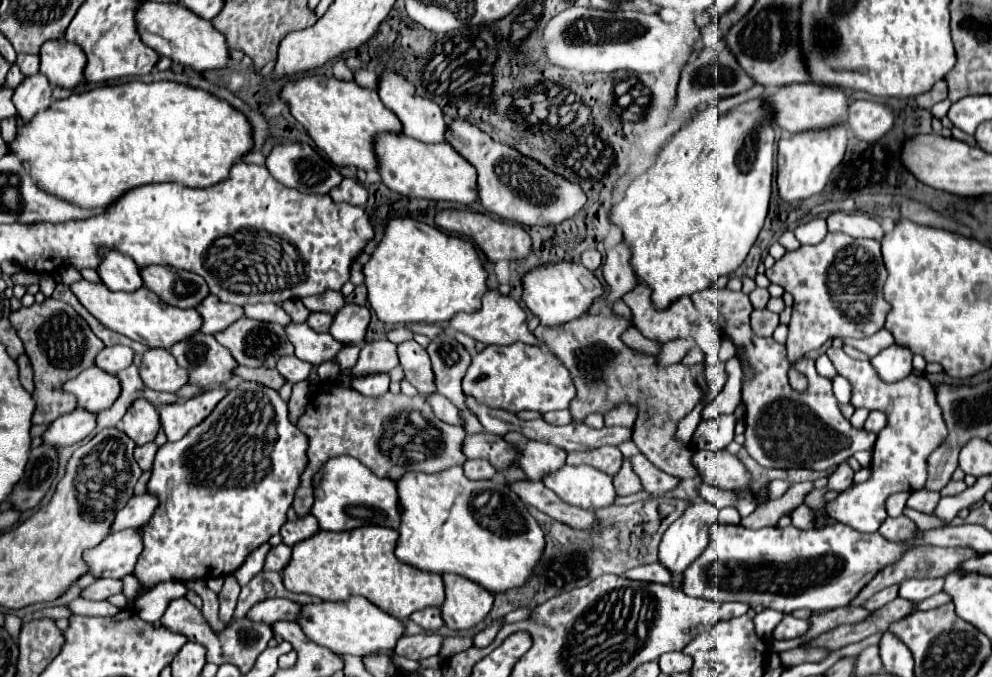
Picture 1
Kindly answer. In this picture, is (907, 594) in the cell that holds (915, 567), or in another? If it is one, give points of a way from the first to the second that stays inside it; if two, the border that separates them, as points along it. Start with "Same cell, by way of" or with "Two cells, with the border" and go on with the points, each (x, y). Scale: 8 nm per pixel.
Two cells, with the border (899, 585), (902, 582), (905, 582), (906, 580), (912, 578), (922, 579), (944, 577)

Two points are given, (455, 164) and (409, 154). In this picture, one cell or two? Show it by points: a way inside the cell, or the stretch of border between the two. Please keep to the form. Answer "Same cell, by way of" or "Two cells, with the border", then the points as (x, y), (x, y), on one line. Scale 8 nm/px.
Same cell, by way of (432, 149)

